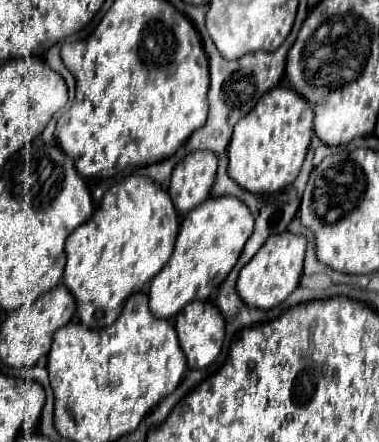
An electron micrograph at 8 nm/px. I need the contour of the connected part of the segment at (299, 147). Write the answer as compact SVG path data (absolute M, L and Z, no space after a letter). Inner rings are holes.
M288 86L268 90L256 106L238 120L228 146L228 174L252 194L276 194L290 186L306 158L312 138L312 108Z

